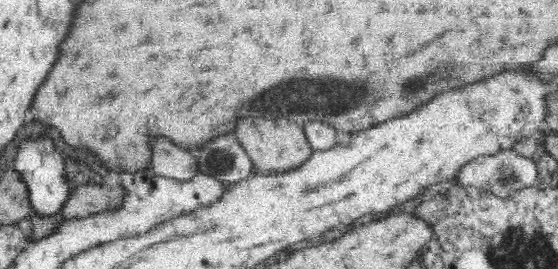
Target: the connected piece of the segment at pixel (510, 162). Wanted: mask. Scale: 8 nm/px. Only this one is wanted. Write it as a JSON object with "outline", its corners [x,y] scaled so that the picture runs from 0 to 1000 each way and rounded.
{"outline":[[[918,550],[846,595],[817,658],[819,684],[853,691],[900,732],[928,703],[957,695],[961,673],[961,606],[953,587],[928,576]]]}

